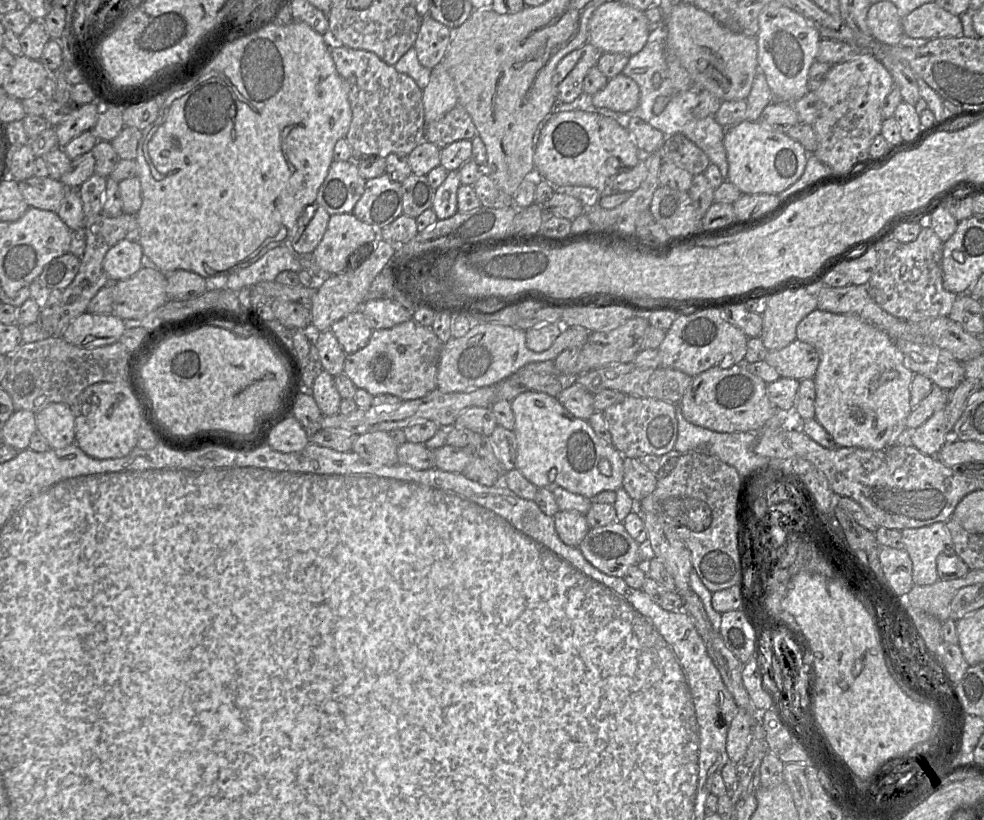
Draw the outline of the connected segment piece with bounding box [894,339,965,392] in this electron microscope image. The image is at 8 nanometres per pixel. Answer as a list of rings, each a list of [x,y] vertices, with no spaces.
[[[894,339],[894,343],[904,357],[905,366],[914,374],[929,378],[935,387],[953,391],[965,380],[963,363],[935,345],[925,345]]]

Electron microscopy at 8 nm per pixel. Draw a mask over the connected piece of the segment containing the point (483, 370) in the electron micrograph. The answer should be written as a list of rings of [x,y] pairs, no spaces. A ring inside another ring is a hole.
[[[497,323],[473,325],[466,335],[460,338],[451,337],[443,344],[436,375],[436,388],[443,393],[452,393],[495,385],[531,362],[554,361],[568,347],[583,347],[589,335],[590,331],[582,326],[563,327],[563,331],[549,349],[536,353],[527,347],[526,332],[523,329]]]

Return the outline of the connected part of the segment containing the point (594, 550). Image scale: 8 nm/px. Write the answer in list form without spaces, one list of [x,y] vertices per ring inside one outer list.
[[[619,521],[590,528],[578,548],[595,568],[611,576],[624,577],[631,567],[643,561],[643,548],[626,531],[623,522]]]

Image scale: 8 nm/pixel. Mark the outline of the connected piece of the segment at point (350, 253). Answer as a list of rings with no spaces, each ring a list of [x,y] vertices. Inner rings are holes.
[[[353,213],[334,214],[330,216],[327,229],[321,242],[312,252],[317,266],[325,275],[341,273],[353,267],[355,261],[360,263],[365,254],[379,239],[379,231],[370,224],[359,220]]]

